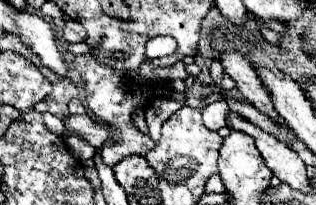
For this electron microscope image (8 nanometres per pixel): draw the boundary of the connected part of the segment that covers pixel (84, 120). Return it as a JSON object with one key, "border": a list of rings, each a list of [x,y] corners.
{"border":[[[71,115],[71,117],[63,119],[63,123],[65,123],[65,127],[69,129],[69,133],[73,133],[73,135],[79,133],[87,143],[91,143],[91,145],[97,147],[97,149],[99,149],[105,141],[109,141],[109,139],[115,137],[115,133],[113,133],[109,127],[95,123],[89,115]]]}

